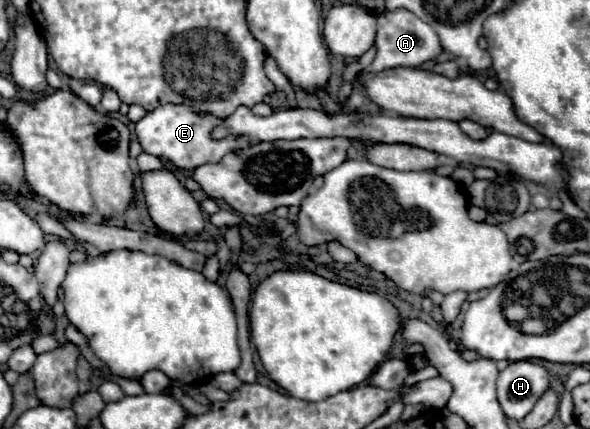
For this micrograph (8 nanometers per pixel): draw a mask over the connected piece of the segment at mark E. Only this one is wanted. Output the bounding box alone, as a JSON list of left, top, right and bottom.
[136,103,250,169]

